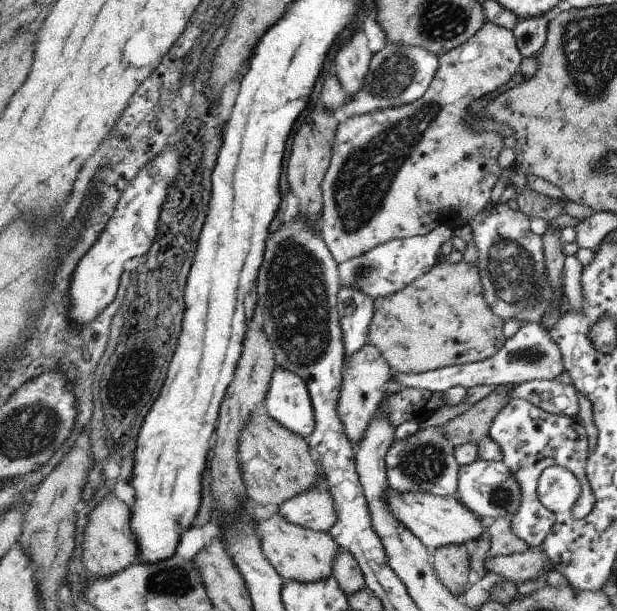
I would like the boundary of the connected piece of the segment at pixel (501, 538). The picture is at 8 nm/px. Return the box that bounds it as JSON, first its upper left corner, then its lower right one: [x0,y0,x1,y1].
[486,513,530,557]

